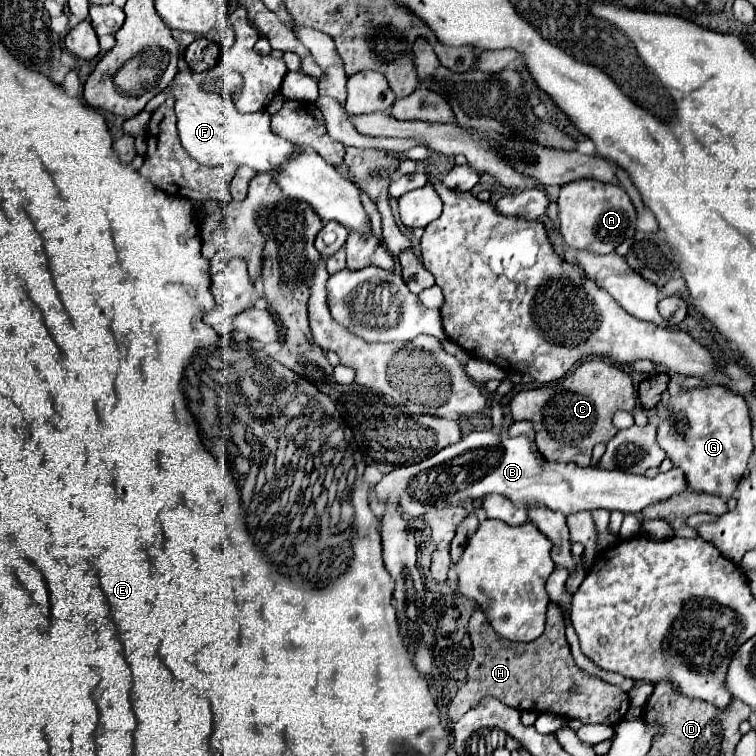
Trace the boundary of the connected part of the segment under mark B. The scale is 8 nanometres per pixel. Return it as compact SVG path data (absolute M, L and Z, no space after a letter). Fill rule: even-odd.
M470 432L460 442L446 446L438 454L412 464L398 468L390 474L384 474L380 484L374 488L378 498L388 498L392 492L398 496L398 506L410 518L422 516L428 508L444 508L466 498L482 498L484 494L502 494L518 506L538 506L544 504L550 510L562 514L574 514L580 510L618 510L624 514L638 514L642 508L654 502L666 502L668 498L688 490L686 476L680 468L670 472L658 472L654 478L626 474L620 470L598 470L598 468L580 468L574 464L546 462L540 464L536 454L530 450L530 440L526 436L496 436L492 432Z

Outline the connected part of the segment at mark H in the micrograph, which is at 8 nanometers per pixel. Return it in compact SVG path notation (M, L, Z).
M550 602L548 620L544 634L530 642L518 644L498 636L492 628L482 632L486 614L476 610L470 618L470 638L474 646L474 658L468 668L468 680L458 690L454 700L448 706L450 722L458 722L470 708L474 708L484 696L496 696L508 706L518 708L520 712L538 712L538 714L556 714L568 720L580 720L582 724L608 724L616 726L630 708L630 698L618 686L612 686L596 676L586 674L574 664L570 646L564 634L564 616L558 604Z

